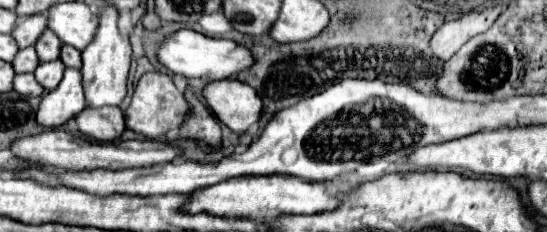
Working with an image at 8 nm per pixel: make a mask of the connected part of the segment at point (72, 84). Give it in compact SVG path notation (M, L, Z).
M66 68L58 88L44 94L36 120L42 126L54 128L72 120L84 108L86 108L86 98L84 98L82 72L76 68Z

